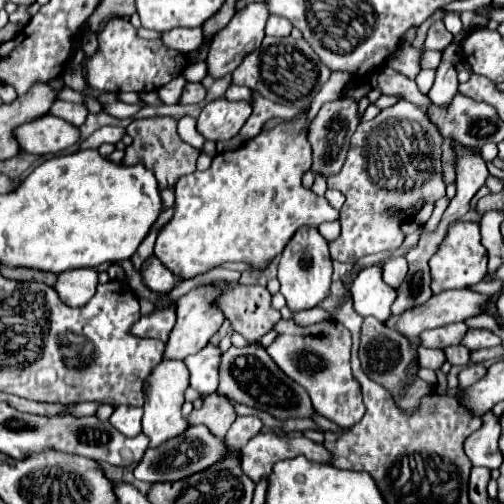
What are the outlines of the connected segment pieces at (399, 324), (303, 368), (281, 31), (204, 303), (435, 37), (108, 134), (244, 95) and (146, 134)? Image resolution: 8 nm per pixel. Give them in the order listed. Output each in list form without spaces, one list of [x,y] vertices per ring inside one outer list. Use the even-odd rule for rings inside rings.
[[[467,288],[445,290],[441,294],[433,294],[423,306],[415,306],[399,316],[391,316],[385,324],[403,336],[419,336],[423,330],[463,322],[465,318],[479,314],[485,302],[487,296]]]
[[[285,318],[279,320],[273,330],[277,332],[277,338],[267,346],[267,354],[289,378],[307,390],[315,410],[343,428],[357,424],[365,414],[365,406],[361,400],[359,382],[351,374],[349,330],[335,320],[321,320],[311,326],[299,326]],[[319,362],[323,362],[321,368]]]
[[[269,16],[267,26],[265,26],[265,34],[269,36],[289,36],[291,32],[291,22],[287,22],[287,18],[279,18],[279,16]]]
[[[205,284],[205,286],[199,286],[177,300],[177,324],[169,334],[163,358],[185,360],[187,356],[197,354],[201,348],[207,346],[209,338],[219,330],[219,326],[225,320],[223,312],[213,306],[213,300],[219,296],[219,294],[215,294],[215,290],[219,290],[219,288],[215,288],[215,284]]]
[[[435,22],[425,38],[427,48],[447,48],[453,42],[453,34],[445,28],[443,22]]]
[[[103,126],[97,132],[93,132],[89,138],[80,142],[81,150],[89,150],[89,148],[99,148],[105,142],[117,144],[125,134],[125,128],[115,128],[115,126]]]
[[[231,84],[229,88],[227,88],[227,92],[225,92],[225,96],[229,98],[229,100],[251,100],[251,90],[247,88],[247,86],[235,86],[235,84]]]
[[[135,118],[127,126],[127,134],[133,142],[125,148],[125,156],[121,164],[143,164],[153,170],[159,190],[173,188],[181,176],[195,172],[195,162],[199,158],[199,150],[185,144],[177,134],[177,122],[173,118]]]

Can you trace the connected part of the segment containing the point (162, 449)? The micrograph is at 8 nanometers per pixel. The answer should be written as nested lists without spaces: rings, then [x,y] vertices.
[[[193,426],[193,428],[187,428],[185,434],[167,440],[159,448],[149,448],[145,452],[143,460],[135,466],[133,474],[137,480],[149,482],[149,484],[173,482],[173,480],[179,480],[179,478],[185,478],[189,474],[209,468],[211,464],[215,464],[219,460],[219,454],[223,454],[223,440],[215,438],[205,426]]]

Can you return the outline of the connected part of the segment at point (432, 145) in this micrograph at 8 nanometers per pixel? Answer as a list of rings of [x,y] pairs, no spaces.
[[[397,102],[389,108],[383,108],[373,120],[361,122],[351,136],[351,146],[343,164],[343,170],[339,174],[331,174],[327,178],[327,186],[335,188],[345,194],[345,204],[341,208],[341,236],[329,244],[331,258],[339,262],[355,264],[363,256],[379,254],[387,250],[395,250],[403,242],[403,234],[399,232],[401,218],[391,218],[385,214],[387,208],[395,210],[409,210],[413,202],[435,202],[445,196],[445,184],[441,180],[441,142],[443,136],[439,130],[429,122],[429,118],[411,102]]]

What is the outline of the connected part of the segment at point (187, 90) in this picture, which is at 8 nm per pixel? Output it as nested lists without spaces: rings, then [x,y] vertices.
[[[195,82],[195,84],[185,84],[183,94],[181,94],[181,98],[179,98],[179,104],[183,104],[183,106],[187,106],[187,104],[197,104],[197,102],[201,102],[203,98],[205,98],[205,88],[203,88],[199,82]]]

